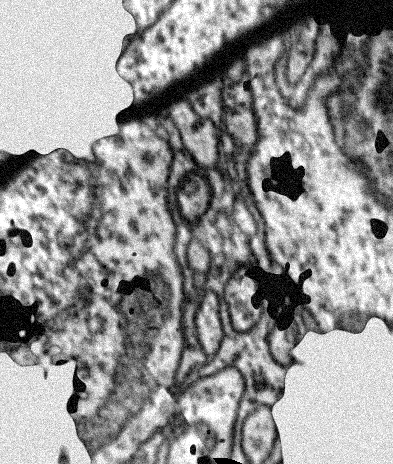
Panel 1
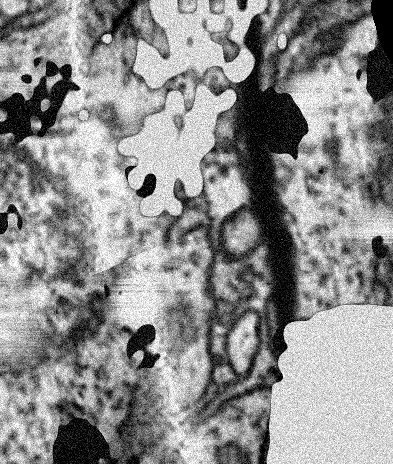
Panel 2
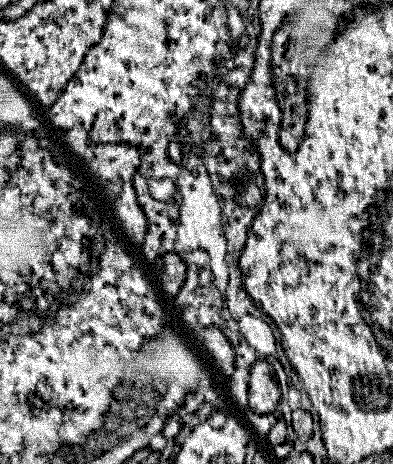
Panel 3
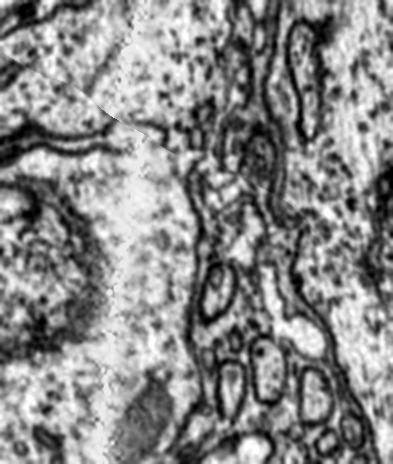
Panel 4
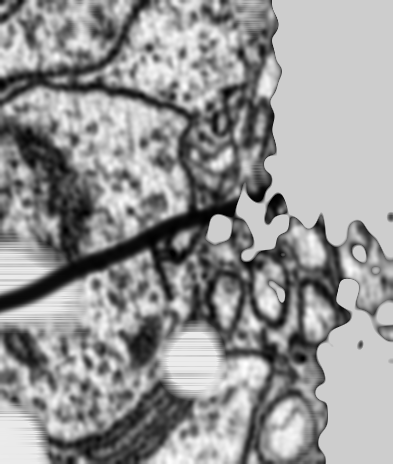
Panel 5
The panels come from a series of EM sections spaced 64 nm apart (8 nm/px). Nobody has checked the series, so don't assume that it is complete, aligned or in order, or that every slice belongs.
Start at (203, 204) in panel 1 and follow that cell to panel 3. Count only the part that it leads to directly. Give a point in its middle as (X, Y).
(169, 271)

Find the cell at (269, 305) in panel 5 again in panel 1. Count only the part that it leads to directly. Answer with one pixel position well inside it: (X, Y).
(245, 304)

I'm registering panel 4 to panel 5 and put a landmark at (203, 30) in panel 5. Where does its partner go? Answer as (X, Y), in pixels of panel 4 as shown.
(171, 46)

